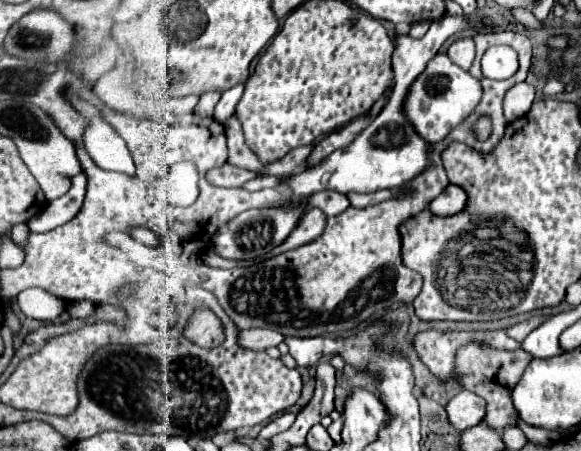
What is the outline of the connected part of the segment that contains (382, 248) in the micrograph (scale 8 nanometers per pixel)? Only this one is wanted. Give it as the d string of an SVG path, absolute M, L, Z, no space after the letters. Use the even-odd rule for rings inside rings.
M502 32L502 38L474 38L474 44L476 60L468 72L480 80L482 100L468 122L456 126L456 130L452 130L452 134L448 134L448 138L444 138L442 142L432 144L432 166L428 166L428 170L424 170L420 178L408 182L410 192L394 194L390 200L368 208L350 206L340 216L332 216L326 220L324 234L316 238L316 242L268 258L260 264L232 270L210 268L204 264L194 264L190 268L192 282L196 280L204 290L210 290L240 330L272 328L284 336L344 336L352 332L360 322L390 308L394 302L412 302L418 296L422 288L422 278L414 270L408 270L400 258L400 222L416 216L432 202L432 198L436 198L446 188L448 178L442 168L440 152L452 140L464 142L480 152L490 152L492 146L498 144L506 126L506 118L502 114L504 94L512 86L524 82L530 70L532 46L528 36L520 32ZM498 44L514 46L520 66L518 72L506 80L488 80L480 72L480 58L490 46ZM482 114L488 114L492 118L492 136L486 142L478 142L470 134L472 122Z

